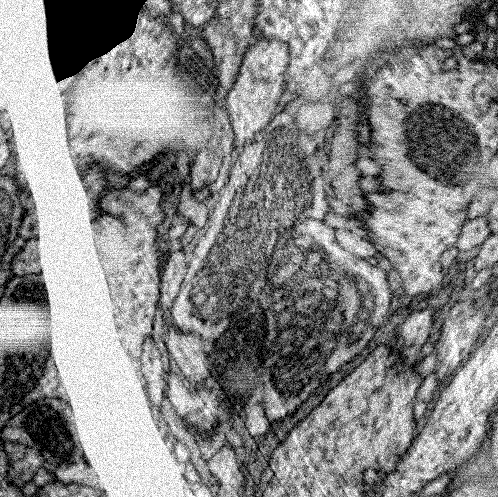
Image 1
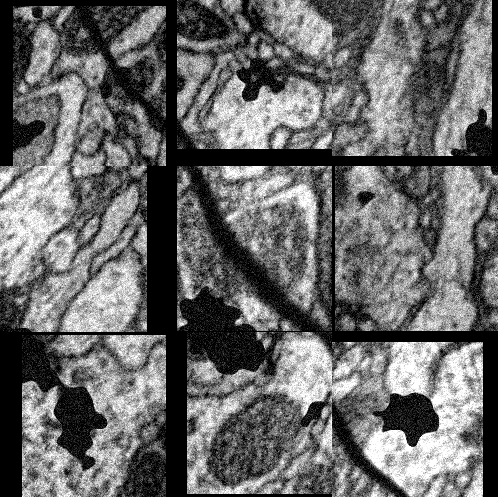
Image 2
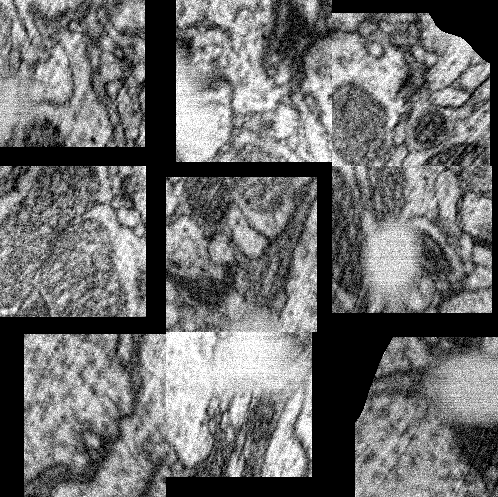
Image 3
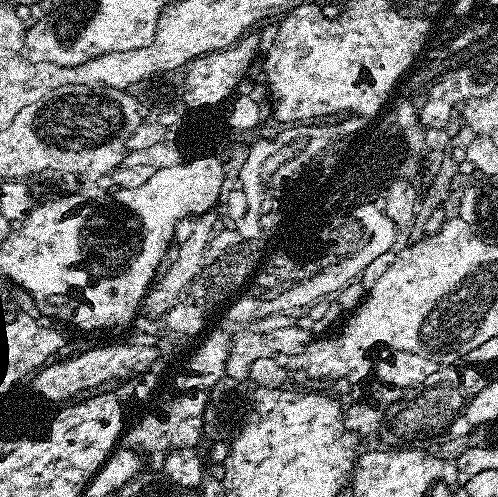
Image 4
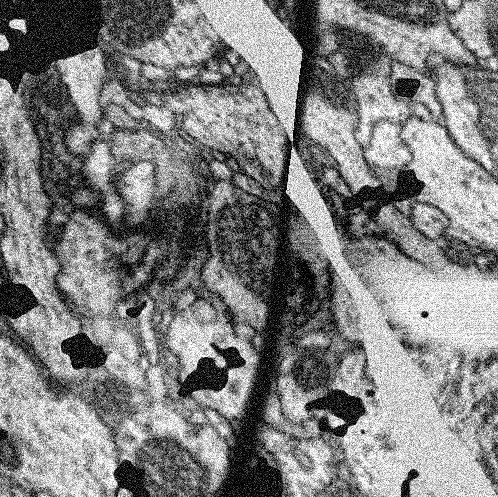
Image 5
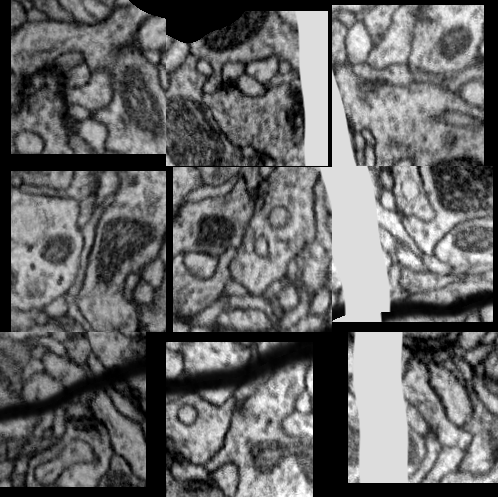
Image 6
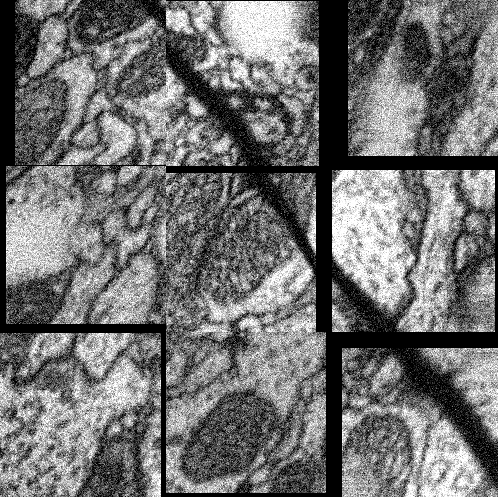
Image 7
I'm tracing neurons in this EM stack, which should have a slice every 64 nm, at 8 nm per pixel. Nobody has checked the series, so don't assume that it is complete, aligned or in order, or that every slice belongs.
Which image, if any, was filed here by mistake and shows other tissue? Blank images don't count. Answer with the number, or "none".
6

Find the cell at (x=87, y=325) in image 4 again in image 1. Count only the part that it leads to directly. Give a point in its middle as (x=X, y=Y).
(x=442, y=121)

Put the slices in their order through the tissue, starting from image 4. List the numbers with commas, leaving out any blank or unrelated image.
4, 1, 3, 7, 2, 5

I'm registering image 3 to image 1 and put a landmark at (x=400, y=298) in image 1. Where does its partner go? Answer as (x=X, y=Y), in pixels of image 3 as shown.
(x=183, y=468)

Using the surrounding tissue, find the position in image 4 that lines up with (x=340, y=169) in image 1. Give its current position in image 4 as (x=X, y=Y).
(x=190, y=259)

